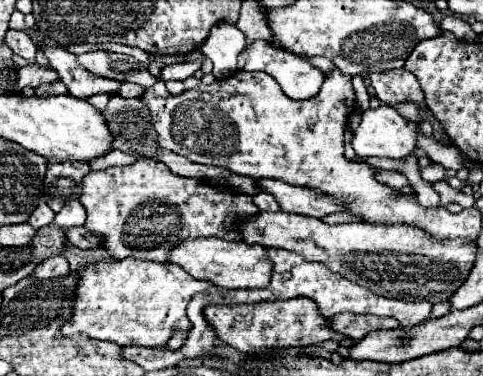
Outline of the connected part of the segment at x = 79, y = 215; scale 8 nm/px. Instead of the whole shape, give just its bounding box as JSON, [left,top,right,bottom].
[54,199,86,229]

